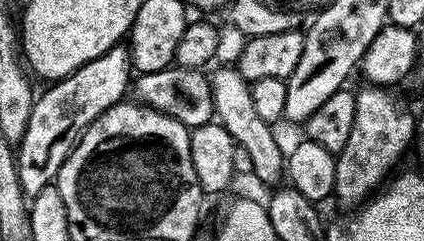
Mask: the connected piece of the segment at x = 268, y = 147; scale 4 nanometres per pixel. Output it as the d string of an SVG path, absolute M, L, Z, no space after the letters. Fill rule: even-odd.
M229 66L219 69L215 74L212 73L209 76L209 86L213 95L216 123L225 127L227 134L231 134L231 138L237 143L237 147L251 154L252 175L258 176L265 184L276 185L286 175L287 156L284 151L281 153L281 144L273 133L274 129L265 124L263 118L259 118L259 113L255 110L255 102L251 102L250 81L244 80L237 73L236 67Z

